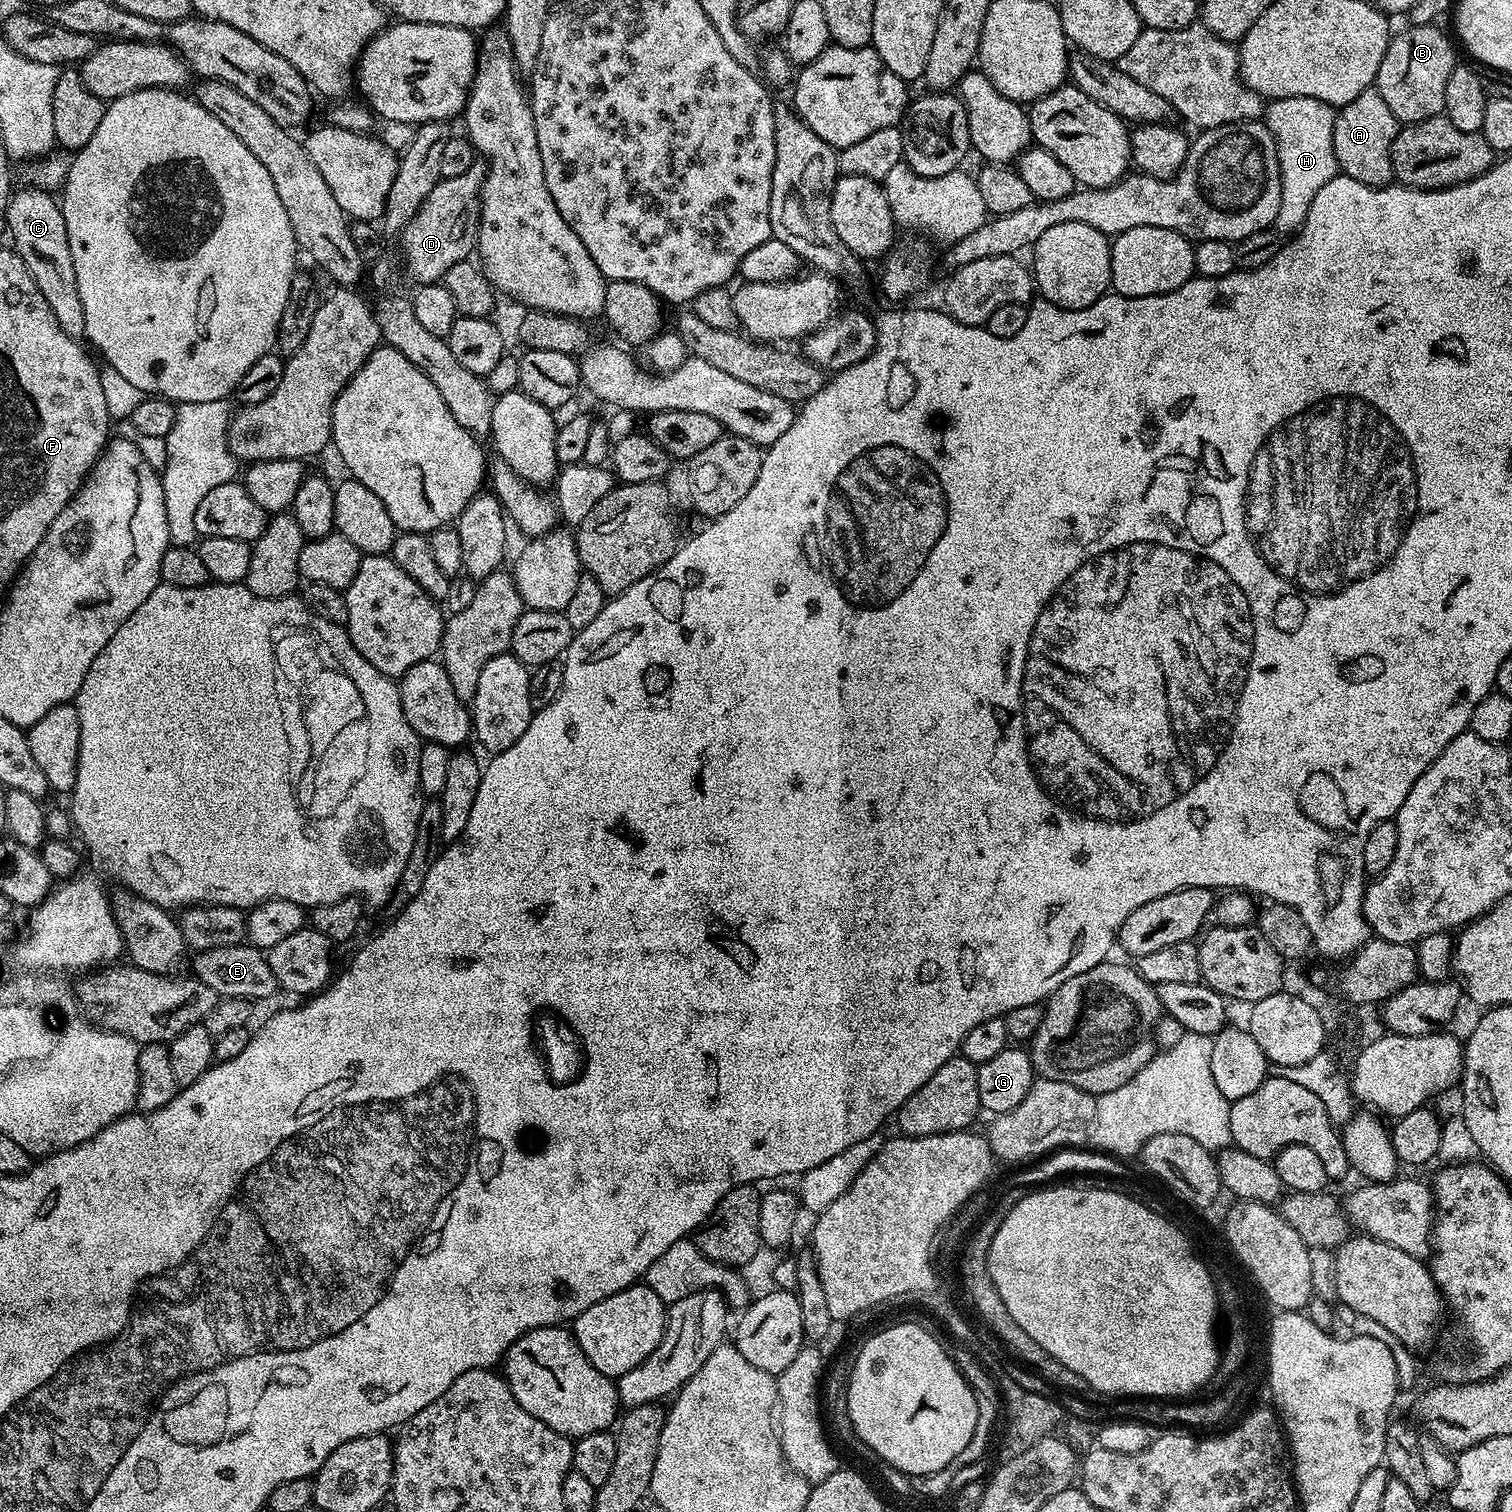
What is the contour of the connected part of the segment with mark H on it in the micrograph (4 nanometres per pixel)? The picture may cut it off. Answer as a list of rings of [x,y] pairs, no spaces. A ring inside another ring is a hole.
[[[1286,98],[1273,100],[1267,105],[1266,123],[1276,139],[1282,182],[1282,202],[1276,215],[1275,231],[1295,233],[1304,223],[1310,202],[1314,202],[1314,194],[1338,175],[1334,158],[1335,121],[1333,105],[1314,98]]]

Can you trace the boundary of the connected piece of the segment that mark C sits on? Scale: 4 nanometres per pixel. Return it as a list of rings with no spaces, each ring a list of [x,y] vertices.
[[[35,186],[17,187],[11,193],[8,209],[3,216],[3,223],[8,223],[8,232],[12,235],[11,247],[26,262],[26,270],[30,270],[30,278],[34,278],[34,286],[42,298],[46,298],[46,306],[50,306],[54,318],[58,318],[58,326],[66,330],[75,340],[83,341],[86,330],[86,314],[82,311],[82,298],[78,298],[78,274],[74,274],[74,258],[70,258],[70,238],[66,238],[66,218],[62,214],[59,203],[54,199],[53,193]]]

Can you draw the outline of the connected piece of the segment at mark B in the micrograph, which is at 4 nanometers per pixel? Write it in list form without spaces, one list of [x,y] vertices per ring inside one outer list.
[[[1417,24],[1408,26],[1405,32],[1400,32],[1391,37],[1386,46],[1386,54],[1382,58],[1382,66],[1378,66],[1378,74],[1374,85],[1375,91],[1382,94],[1386,106],[1394,110],[1397,120],[1401,125],[1413,124],[1426,118],[1441,115],[1446,102],[1446,82],[1458,63],[1456,52],[1448,41],[1446,33],[1436,24]]]

